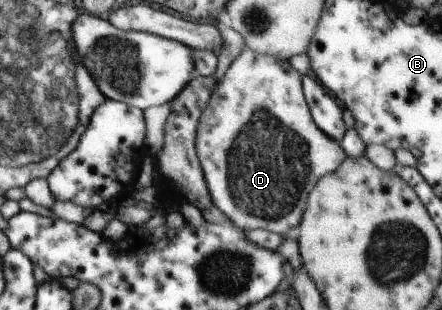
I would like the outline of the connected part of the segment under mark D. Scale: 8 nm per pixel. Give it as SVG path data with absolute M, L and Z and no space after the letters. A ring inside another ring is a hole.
M249 47L231 64L223 80L216 84L210 105L204 110L204 114L200 120L196 147L198 148L198 154L209 190L211 190L211 194L213 194L213 202L217 204L217 208L223 210L223 213L229 220L235 222L237 227L240 227L244 231L261 229L282 236L287 236L287 230L289 230L289 228L297 227L297 222L300 222L300 218L304 214L303 208L305 208L308 194L315 188L316 182L319 181L324 174L332 173L347 157L345 150L342 149L341 142L326 135L316 123L313 122L310 110L305 106L305 100L303 100L303 94L301 94L301 78L299 78L299 73L289 64L289 61L253 52L253 49Z

